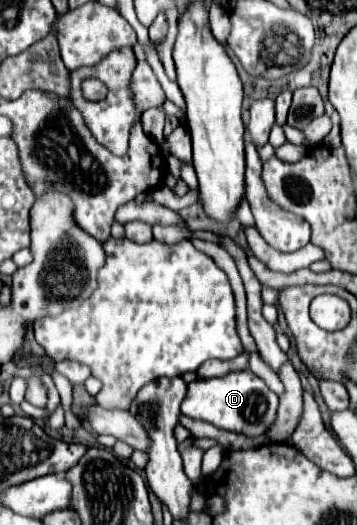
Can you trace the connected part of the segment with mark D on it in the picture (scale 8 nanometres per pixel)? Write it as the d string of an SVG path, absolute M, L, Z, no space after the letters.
M232 371L224 377L196 379L188 383L188 393L180 409L186 417L208 421L220 429L236 431L246 437L262 437L276 421L278 395L270 391L266 383L252 371Z

